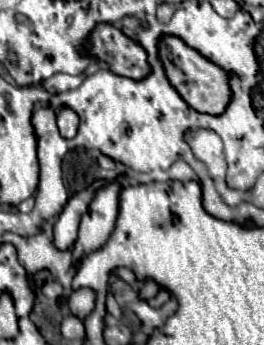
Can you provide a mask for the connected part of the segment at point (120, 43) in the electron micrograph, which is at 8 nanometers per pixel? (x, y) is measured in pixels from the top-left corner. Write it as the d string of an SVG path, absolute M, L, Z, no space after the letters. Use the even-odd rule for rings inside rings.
M98 24L90 32L86 52L120 76L140 80L150 72L144 48L112 24Z

